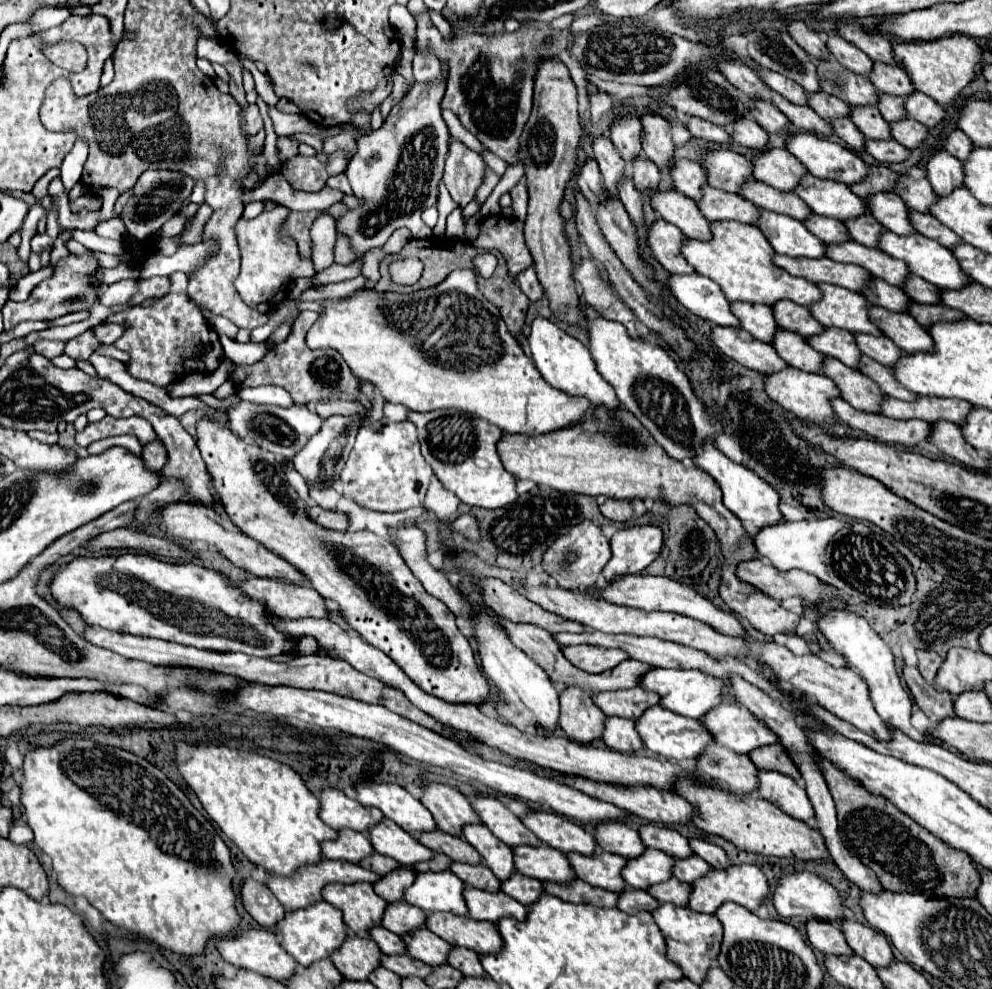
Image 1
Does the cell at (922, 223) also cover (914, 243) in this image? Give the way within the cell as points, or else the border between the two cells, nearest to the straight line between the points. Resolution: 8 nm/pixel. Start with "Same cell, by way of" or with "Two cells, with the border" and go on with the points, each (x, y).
Two cells, with the border (914, 232), (921, 234), (922, 236), (927, 236), (932, 240), (936, 240), (936, 242), (939, 242), (942, 246), (945, 246), (946, 248), (950, 249)

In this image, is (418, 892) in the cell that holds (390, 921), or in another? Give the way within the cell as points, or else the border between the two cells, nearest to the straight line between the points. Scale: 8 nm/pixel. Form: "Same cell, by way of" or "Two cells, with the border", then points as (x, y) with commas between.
Two cells, with the border (403, 899), (406, 902), (409, 902), (410, 904), (413, 904), (414, 906), (421, 908), (422, 910), (424, 910), (424, 912), (427, 913)

